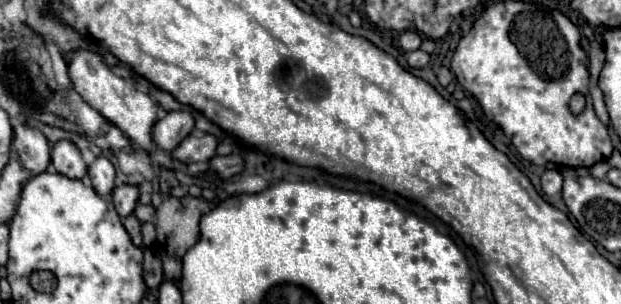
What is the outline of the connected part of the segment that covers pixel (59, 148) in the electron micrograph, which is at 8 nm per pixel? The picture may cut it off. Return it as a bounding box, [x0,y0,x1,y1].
[51,140,87,180]

